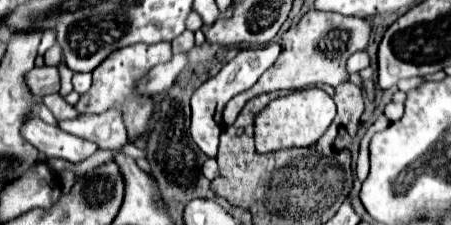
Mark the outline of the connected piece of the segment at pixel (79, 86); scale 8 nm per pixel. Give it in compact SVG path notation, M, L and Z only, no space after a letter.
M75 73L73 75L73 89L77 93L85 93L91 87L91 73Z

